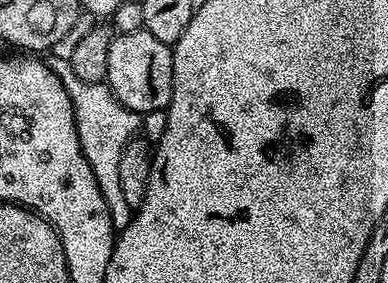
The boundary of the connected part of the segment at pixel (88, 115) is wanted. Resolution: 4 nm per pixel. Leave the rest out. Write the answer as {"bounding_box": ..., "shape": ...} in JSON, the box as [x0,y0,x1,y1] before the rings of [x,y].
{"bounding_box":[44,52,167,231],"shape":[[[49,52],[44,55],[44,64],[49,66],[57,78],[61,79],[66,93],[69,94],[70,102],[73,103],[75,125],[78,130],[78,140],[81,142],[82,152],[90,164],[90,168],[97,178],[98,188],[109,206],[110,218],[116,231],[123,231],[131,221],[133,210],[124,199],[119,179],[119,161],[126,144],[140,131],[138,130],[143,120],[142,133],[147,140],[157,142],[165,130],[167,114],[165,110],[140,113],[129,111],[124,104],[112,94],[112,90],[105,82],[91,83],[84,82],[73,73],[73,66],[68,55],[63,56],[58,52]]]}

